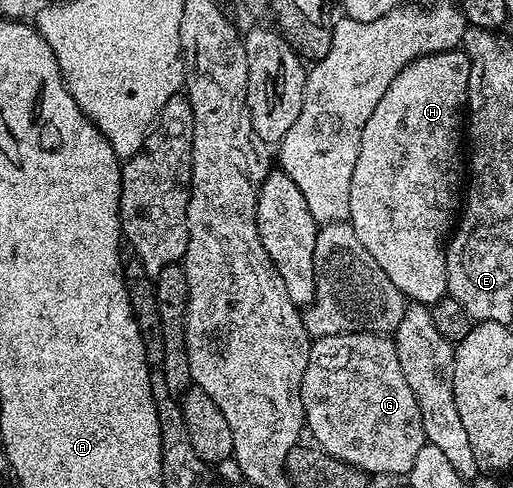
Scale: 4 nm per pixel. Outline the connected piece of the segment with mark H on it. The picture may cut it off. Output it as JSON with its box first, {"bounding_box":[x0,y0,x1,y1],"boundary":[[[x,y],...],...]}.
{"bounding_box":[348,48,471,307],"boundary":[[[460,48],[451,49],[448,53],[432,53],[426,57],[416,57],[410,65],[403,67],[403,71],[395,75],[391,87],[387,87],[387,95],[383,95],[383,99],[379,99],[378,105],[375,106],[375,111],[371,111],[371,119],[367,119],[367,127],[363,127],[363,135],[359,143],[359,159],[355,159],[355,175],[351,175],[348,224],[352,225],[355,235],[359,235],[359,243],[363,243],[367,251],[371,251],[371,259],[375,259],[375,263],[379,263],[379,267],[387,271],[387,279],[391,279],[391,283],[399,287],[399,291],[405,298],[418,305],[432,307],[447,293],[445,240],[450,232],[451,222],[458,212],[459,198],[463,193],[463,106],[466,104],[468,95],[469,75],[471,75],[469,57]]]}

